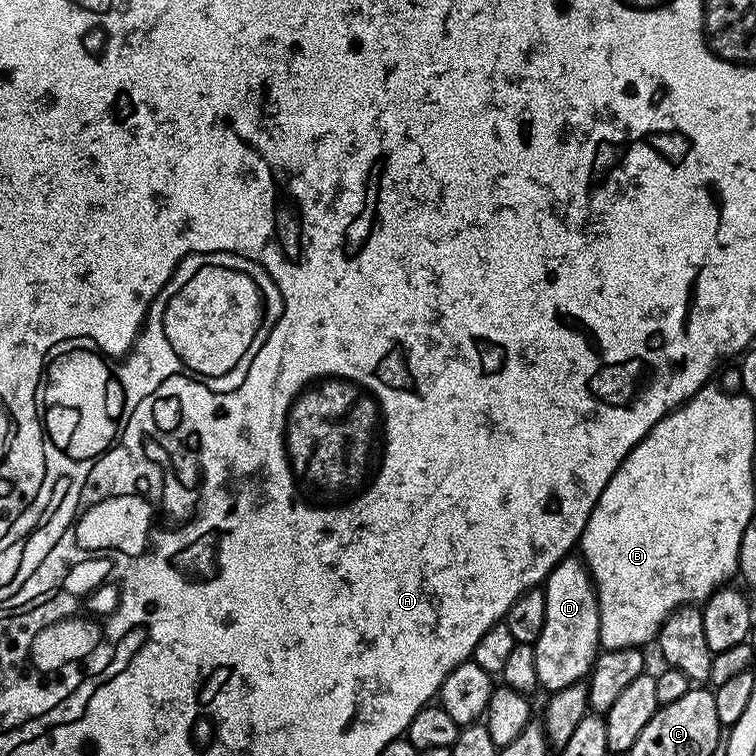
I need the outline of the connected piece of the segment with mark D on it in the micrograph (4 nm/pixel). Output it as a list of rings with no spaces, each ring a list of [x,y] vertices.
[[[569,554],[560,560],[542,587],[546,594],[546,626],[542,626],[542,634],[534,647],[538,685],[541,689],[545,688],[545,693],[551,694],[571,684],[581,683],[591,672],[592,664],[601,651],[600,615],[592,575],[583,559],[575,555]]]

